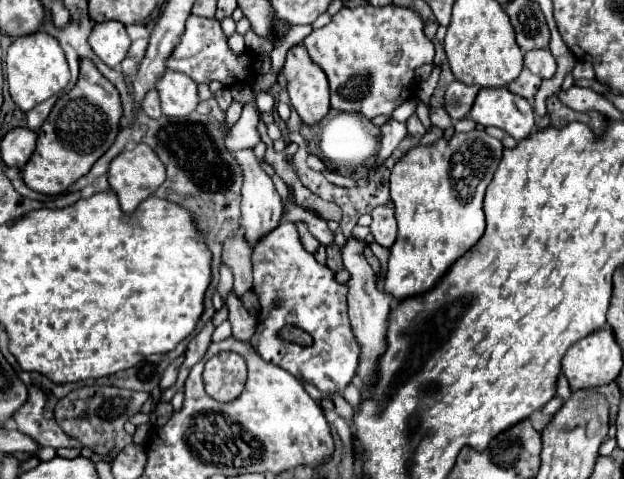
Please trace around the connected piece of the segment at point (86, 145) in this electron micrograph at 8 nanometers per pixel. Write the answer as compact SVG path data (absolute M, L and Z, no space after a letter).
M84 59L80 63L80 79L70 93L64 93L54 109L50 111L46 123L40 129L36 151L26 163L22 175L24 183L44 195L64 193L72 183L90 171L90 167L104 155L104 151L114 143L118 133L122 107L116 87L100 75L92 61Z

